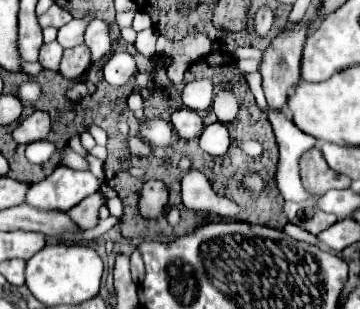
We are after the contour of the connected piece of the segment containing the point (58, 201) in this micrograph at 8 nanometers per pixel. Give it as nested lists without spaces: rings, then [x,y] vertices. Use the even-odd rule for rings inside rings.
[[[58,166],[46,180],[32,184],[26,194],[26,204],[42,210],[64,210],[82,202],[86,196],[98,192],[102,180],[98,180],[90,170],[72,170],[68,166]]]

